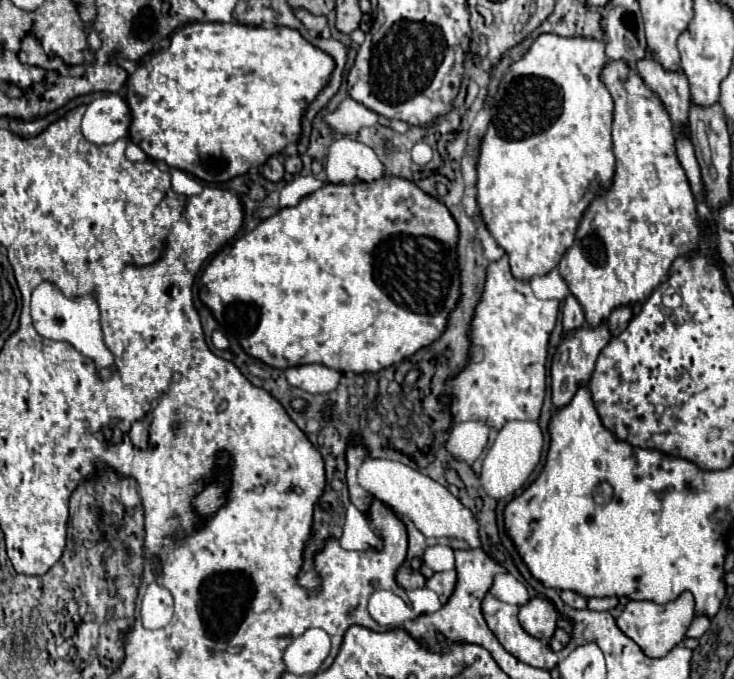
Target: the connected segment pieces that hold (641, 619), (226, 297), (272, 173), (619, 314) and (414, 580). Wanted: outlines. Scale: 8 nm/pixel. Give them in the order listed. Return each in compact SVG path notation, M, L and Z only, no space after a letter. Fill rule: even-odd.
M683 592L677 600L671 600L667 604L655 604L649 600L631 600L623 614L617 618L617 626L623 634L627 634L649 658L661 658L665 656L673 646L677 646L683 638L693 620L693 596L689 592Z
M385 176L371 184L359 182L353 186L325 184L317 192L303 198L297 206L281 208L279 214L269 216L265 222L261 222L249 234L223 246L213 256L213 260L209 262L209 266L205 268L205 272L201 276L199 296L211 308L211 312L217 318L217 322L221 324L223 332L237 338L249 356L257 358L259 362L263 362L271 368L287 370L287 368L303 366L303 364L323 364L323 366L329 366L339 372L355 372L355 374L379 372L383 368L389 368L389 366L413 356L417 350L439 340L441 334L445 332L449 314L455 310L455 306L459 304L459 298L461 298L461 272L459 272L459 260L457 260L457 240L459 240L459 228L457 228L457 222L451 216L449 208L441 200L425 194L413 182L409 182L405 178Z
M277 156L269 158L269 162L263 166L263 176L265 176L267 180L271 180L271 182L281 182L281 180L283 180L283 174L285 174L285 168L283 168L283 164L279 162Z
M629 306L617 308L617 310L607 318L607 328L609 328L611 336L621 334L621 332L627 328L629 320L631 320L631 308L629 308Z
M401 566L397 570L397 582L399 586L403 586L405 590L415 590L415 588L423 588L425 586L425 576L419 570L413 570L411 566Z

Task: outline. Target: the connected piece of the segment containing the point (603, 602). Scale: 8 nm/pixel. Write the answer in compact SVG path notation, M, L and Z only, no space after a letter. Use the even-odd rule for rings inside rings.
M591 598L589 600L589 610L597 610L597 612L605 612L605 610L613 610L617 606L617 598Z

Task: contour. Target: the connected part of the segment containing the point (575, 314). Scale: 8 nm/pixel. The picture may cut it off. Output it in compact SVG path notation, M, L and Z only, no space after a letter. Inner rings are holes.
M569 296L563 304L563 334L569 334L573 330L579 330L585 326L585 316L583 310L579 306L579 302Z

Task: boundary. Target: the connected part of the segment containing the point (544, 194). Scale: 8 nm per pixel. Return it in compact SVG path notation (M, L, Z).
M541 34L531 50L509 68L503 80L503 104L501 86L493 96L495 114L487 126L477 160L477 204L489 234L507 252L515 278L531 280L537 274L553 270L569 246L573 246L577 226L589 204L597 196L603 196L613 182L613 98L601 82L605 62L603 40Z

